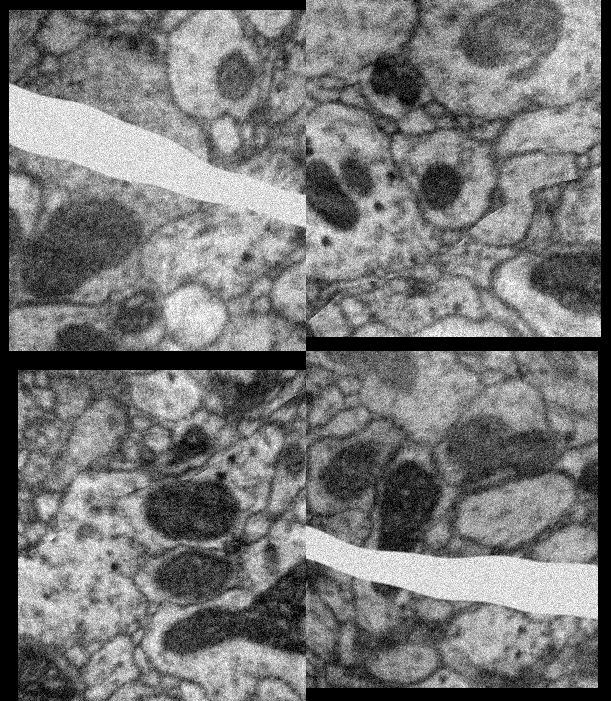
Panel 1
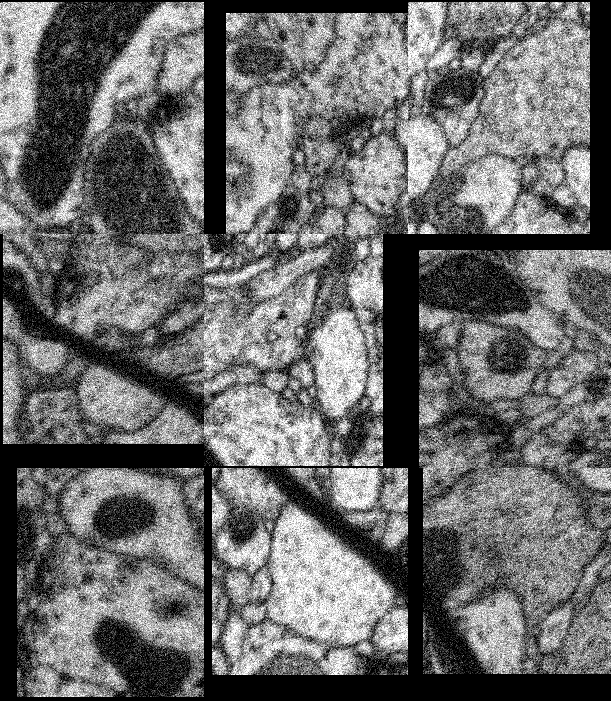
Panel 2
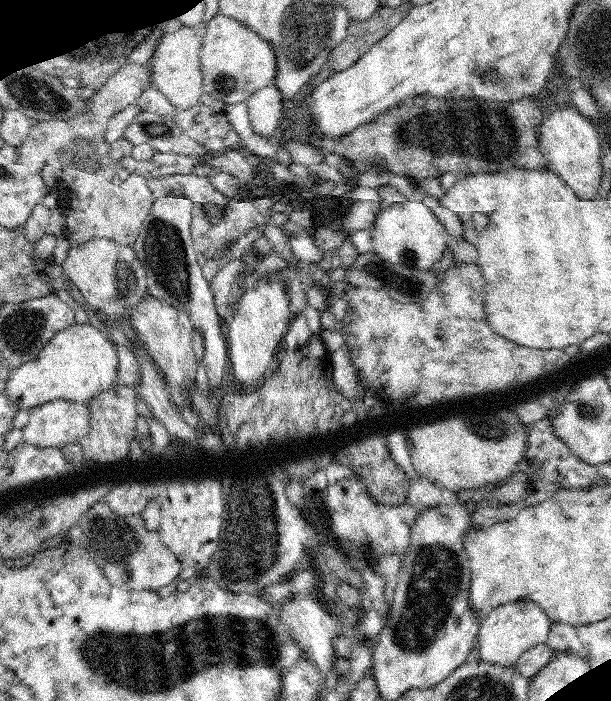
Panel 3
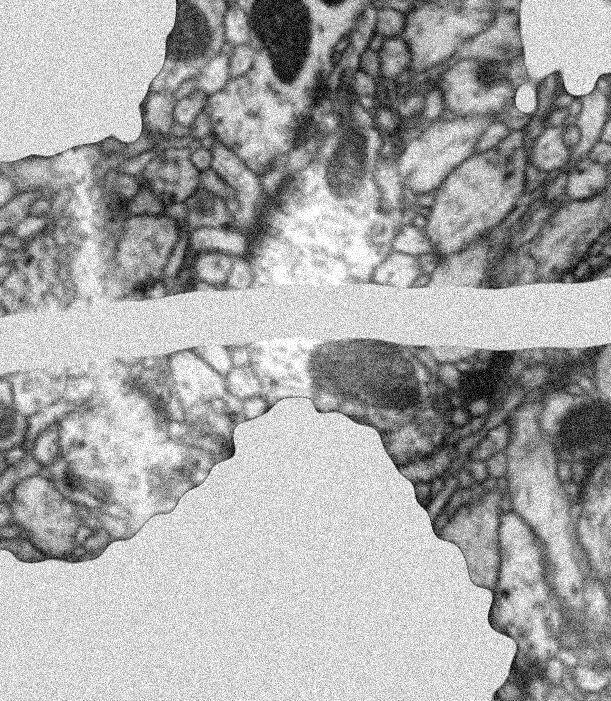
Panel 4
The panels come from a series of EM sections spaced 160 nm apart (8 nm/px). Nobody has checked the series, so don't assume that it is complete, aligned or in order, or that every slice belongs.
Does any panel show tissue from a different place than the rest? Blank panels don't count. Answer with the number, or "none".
4

